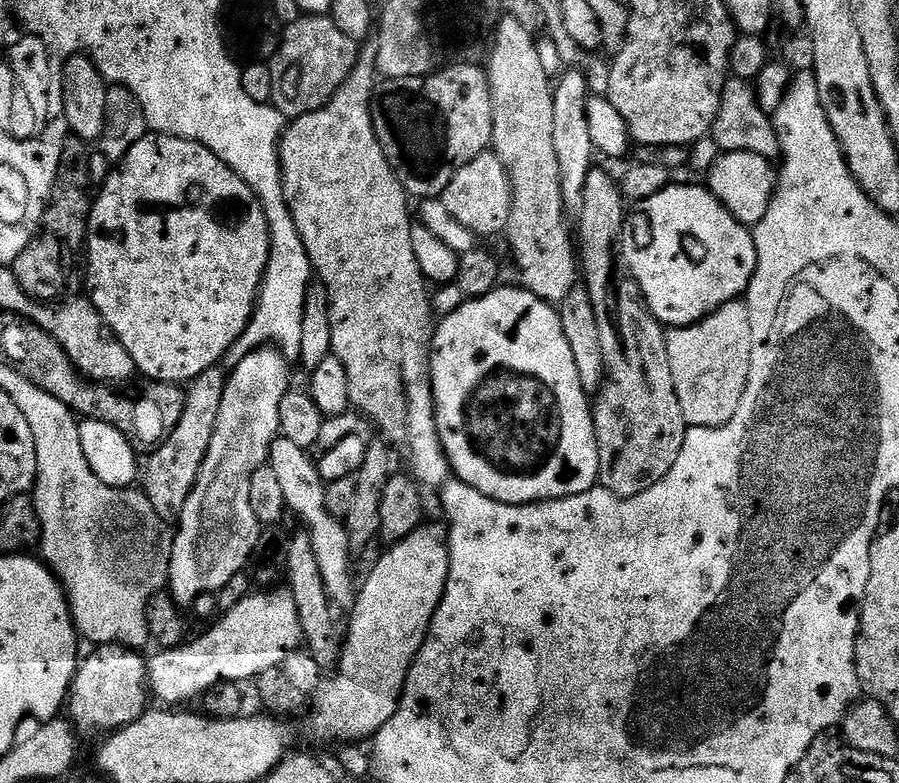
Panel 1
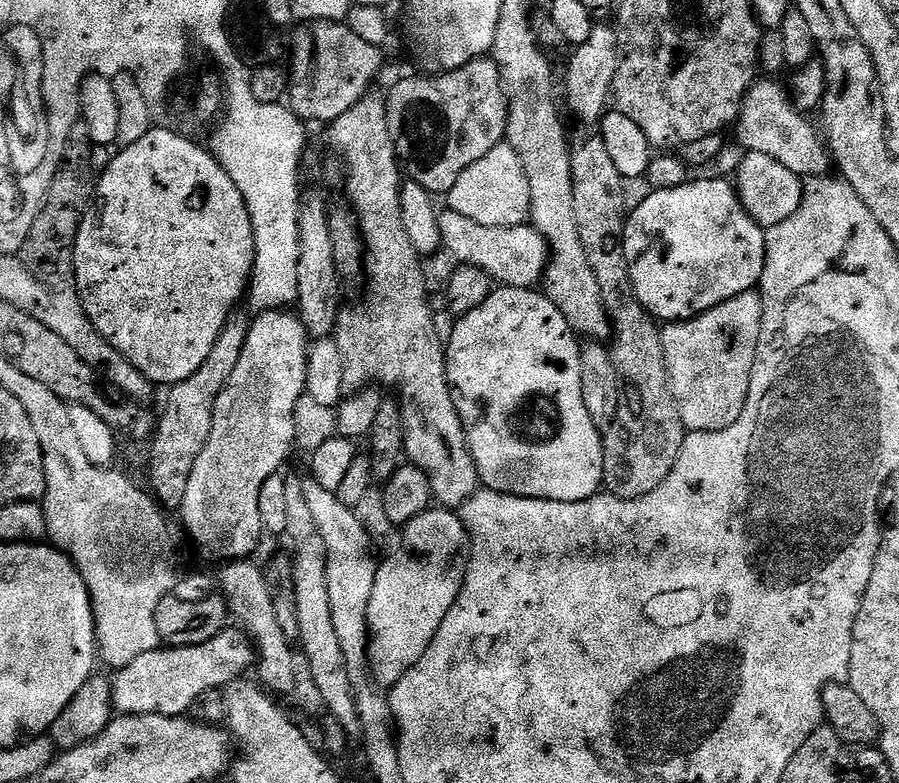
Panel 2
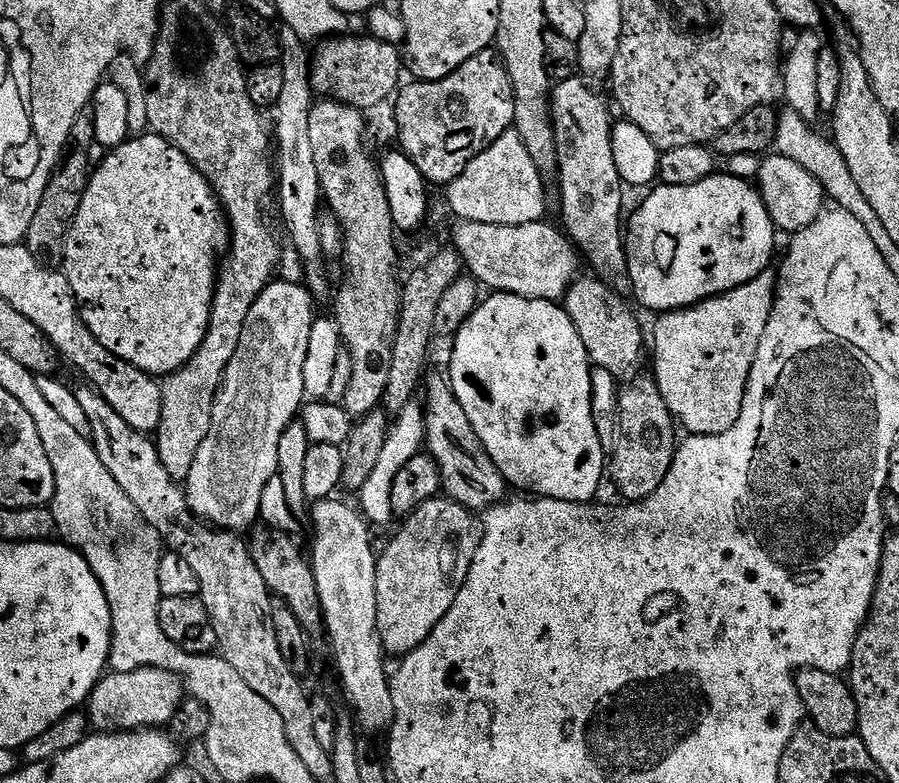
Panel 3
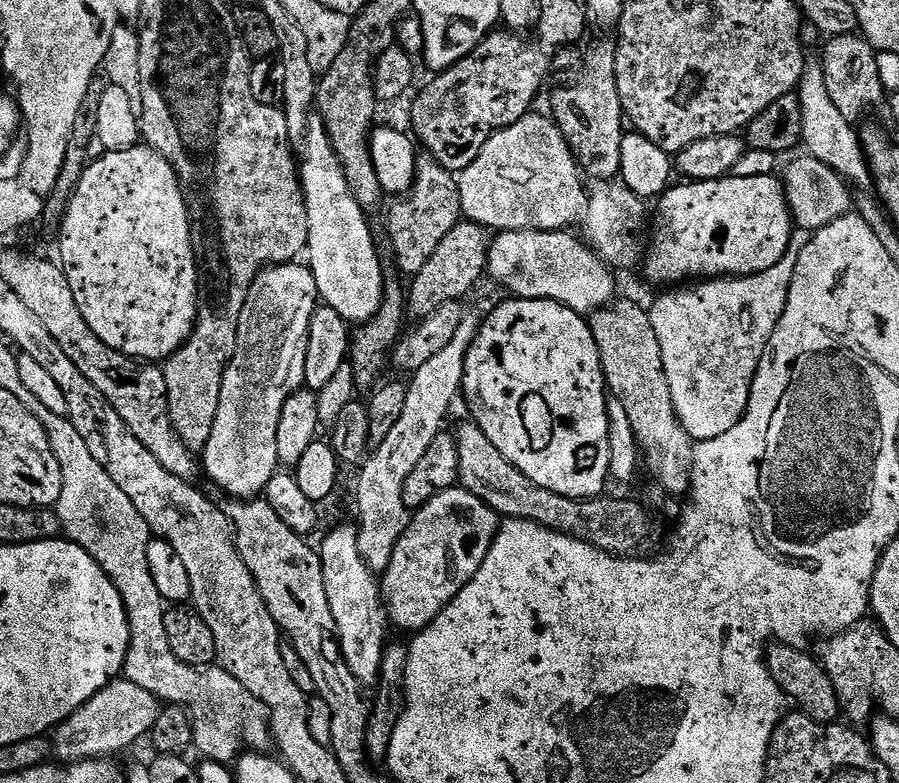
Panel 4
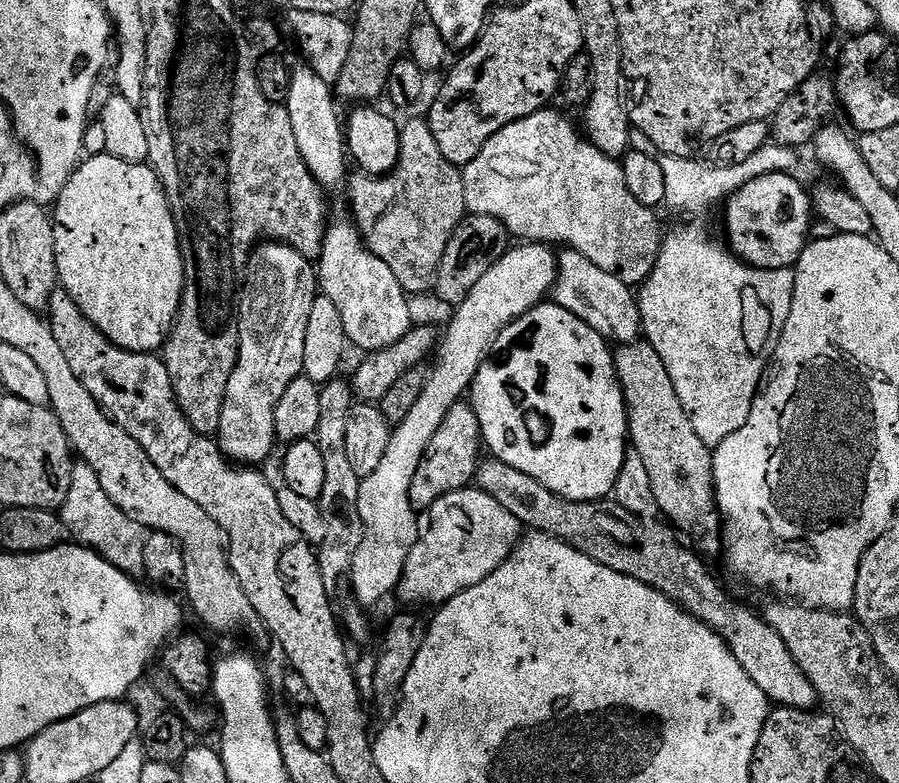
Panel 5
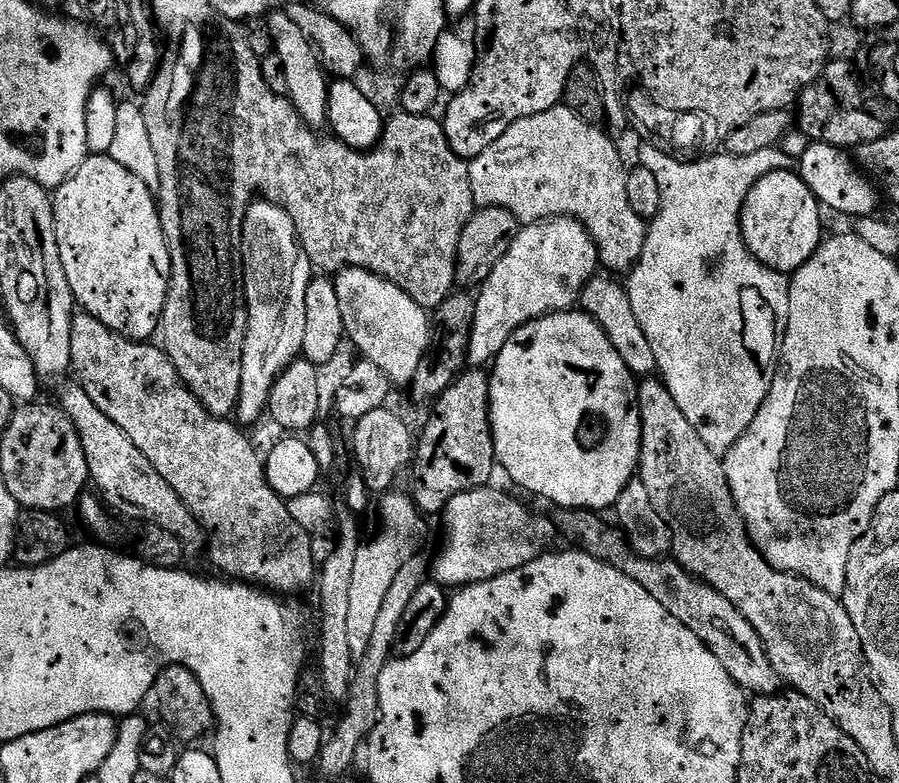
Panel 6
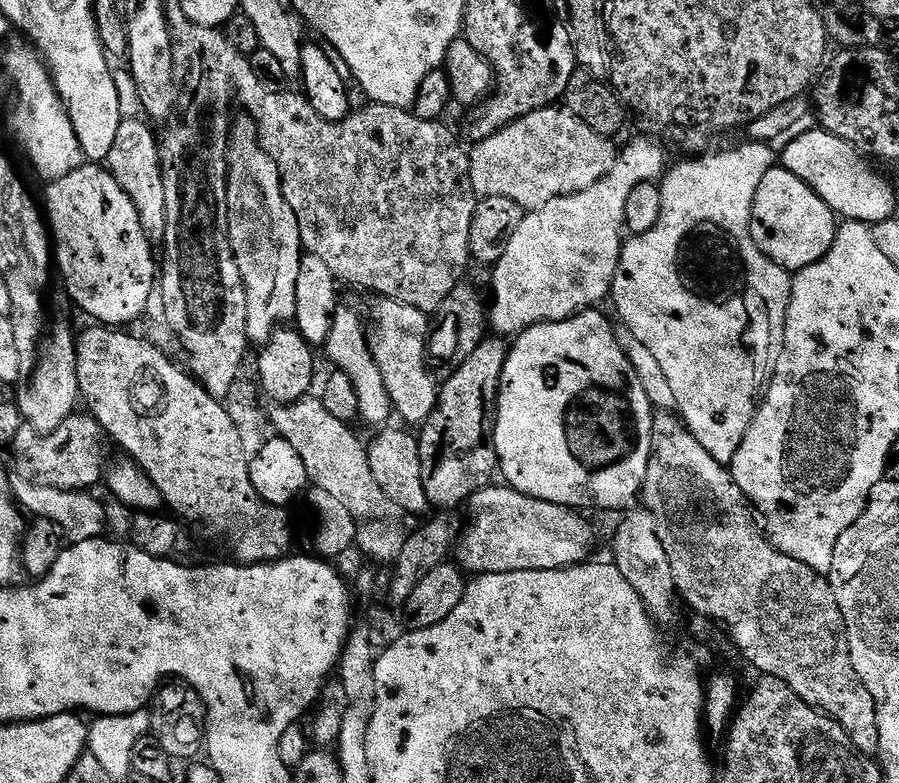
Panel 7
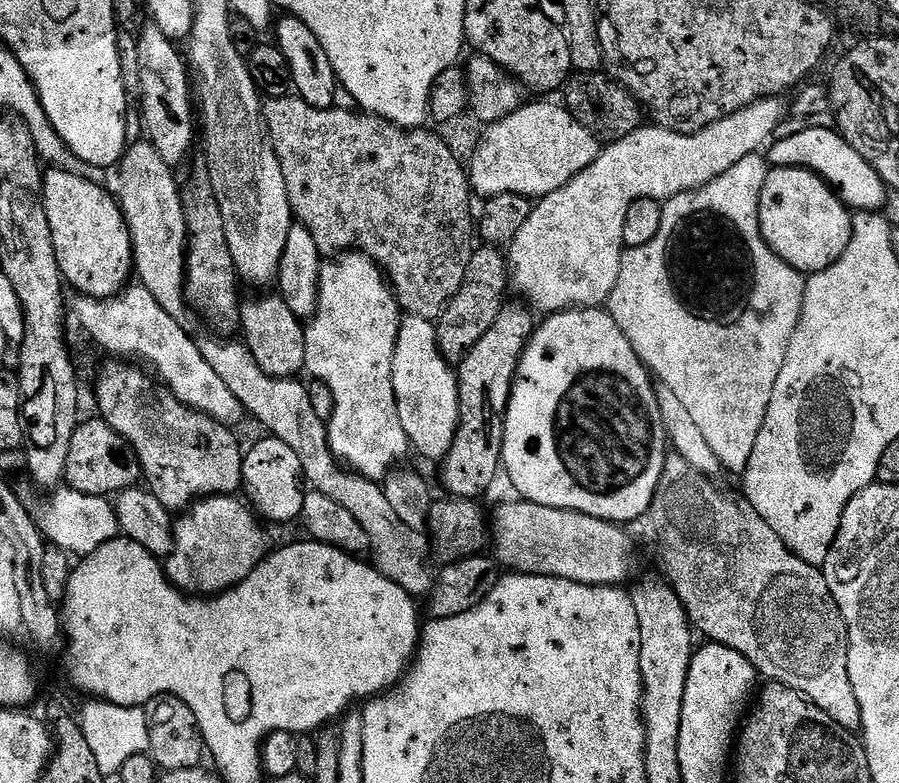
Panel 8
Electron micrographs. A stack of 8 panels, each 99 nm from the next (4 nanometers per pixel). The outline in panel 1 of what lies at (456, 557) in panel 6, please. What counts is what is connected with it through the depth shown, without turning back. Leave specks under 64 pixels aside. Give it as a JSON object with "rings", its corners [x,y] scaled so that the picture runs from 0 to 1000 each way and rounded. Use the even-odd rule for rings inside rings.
{"rings":[[[473,667],[430,704],[415,723],[405,747],[399,747],[377,849],[366,868],[357,871],[352,900],[346,900],[347,930],[360,945],[405,948],[438,917],[454,858],[476,816],[476,801],[494,762],[501,708],[498,676],[493,668]]]}

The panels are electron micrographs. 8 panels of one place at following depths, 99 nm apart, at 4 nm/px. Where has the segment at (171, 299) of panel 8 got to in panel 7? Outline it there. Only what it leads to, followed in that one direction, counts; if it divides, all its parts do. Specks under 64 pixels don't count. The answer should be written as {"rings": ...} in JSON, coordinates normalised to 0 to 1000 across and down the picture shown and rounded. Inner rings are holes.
{"rings":[[[135,152],[131,176],[127,176],[127,192],[122,192],[118,213],[131,238],[136,238],[140,248],[145,248],[165,305],[178,309],[185,299],[185,238],[182,218],[178,211],[178,179],[169,170],[170,160],[156,153]]]}

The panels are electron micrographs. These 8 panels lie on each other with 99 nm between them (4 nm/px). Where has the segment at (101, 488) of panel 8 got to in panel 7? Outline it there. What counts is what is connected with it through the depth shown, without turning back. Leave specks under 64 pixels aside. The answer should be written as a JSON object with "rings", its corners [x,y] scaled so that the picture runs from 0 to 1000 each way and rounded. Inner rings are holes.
{"rings":[[[82,529],[75,540],[57,557],[46,557],[37,547],[23,544],[18,562],[11,570],[27,593],[32,593],[40,602],[41,614],[67,627],[88,628],[102,626],[107,617],[112,617],[118,603],[116,593],[116,567],[118,558],[115,547],[101,529]]]}

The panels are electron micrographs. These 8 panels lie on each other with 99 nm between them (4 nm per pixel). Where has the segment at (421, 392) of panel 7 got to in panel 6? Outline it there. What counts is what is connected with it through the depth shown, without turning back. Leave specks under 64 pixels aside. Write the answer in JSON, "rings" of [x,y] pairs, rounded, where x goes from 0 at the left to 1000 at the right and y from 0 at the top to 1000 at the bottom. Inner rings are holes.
{"rings":[[[380,342],[373,349],[372,361],[376,375],[376,391],[380,396],[380,411],[383,413],[383,428],[397,444],[399,453],[414,462],[424,479],[437,492],[457,492],[461,473],[465,470],[465,462],[476,448],[476,432],[478,428],[478,404],[456,375],[452,375],[443,365],[420,350],[409,346],[407,342]]]}

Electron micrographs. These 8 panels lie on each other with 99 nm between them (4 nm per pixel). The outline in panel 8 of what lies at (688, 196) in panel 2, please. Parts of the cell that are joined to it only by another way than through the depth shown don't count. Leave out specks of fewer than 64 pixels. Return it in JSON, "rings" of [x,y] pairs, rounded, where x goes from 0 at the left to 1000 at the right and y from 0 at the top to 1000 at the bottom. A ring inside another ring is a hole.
{"rings":[[[859,215],[852,227],[852,238],[848,238],[845,254],[845,287],[848,304],[883,345],[891,350],[918,347],[923,340],[941,324],[941,317],[948,308],[949,272],[930,252],[929,245],[908,220],[898,220],[894,215]]]}

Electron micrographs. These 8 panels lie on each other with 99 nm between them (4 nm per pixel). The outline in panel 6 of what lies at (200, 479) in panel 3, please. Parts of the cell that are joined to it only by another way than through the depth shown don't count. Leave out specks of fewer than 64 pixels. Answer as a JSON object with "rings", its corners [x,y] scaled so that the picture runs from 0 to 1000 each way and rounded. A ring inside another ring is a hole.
{"rings":[[[293,253],[281,254],[270,271],[271,277],[265,281],[265,347],[269,354],[269,388],[274,395],[274,413],[271,446],[267,448],[267,503],[260,525],[261,535],[268,543],[280,542],[289,530],[295,530],[303,489],[336,451],[336,421],[340,421],[338,382],[345,356],[345,338],[341,331],[336,330],[323,273]]]}

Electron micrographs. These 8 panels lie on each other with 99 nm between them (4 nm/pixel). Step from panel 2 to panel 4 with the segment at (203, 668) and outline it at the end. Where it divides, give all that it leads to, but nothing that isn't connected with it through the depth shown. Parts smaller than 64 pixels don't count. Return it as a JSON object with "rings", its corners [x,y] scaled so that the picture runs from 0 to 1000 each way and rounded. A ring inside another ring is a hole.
{"rings":[[[131,866],[112,881],[100,897],[96,897],[61,931],[60,966],[72,977],[89,976],[92,971],[112,972],[129,968],[132,960],[168,936],[176,912],[180,908],[179,895],[167,881],[158,881],[149,871]]]}

